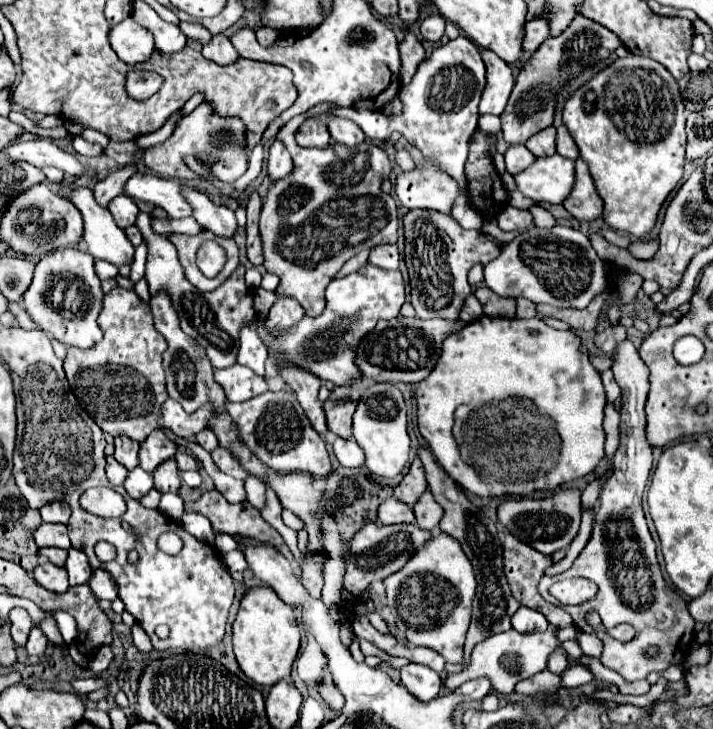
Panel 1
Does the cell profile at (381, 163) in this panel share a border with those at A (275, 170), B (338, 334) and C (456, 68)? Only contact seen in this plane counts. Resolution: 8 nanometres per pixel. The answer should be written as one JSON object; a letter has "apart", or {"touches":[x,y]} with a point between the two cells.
{"A":{"touches":[291,159]},"B":{"touches":[325,300]},"C":{"touches":[374,141]}}

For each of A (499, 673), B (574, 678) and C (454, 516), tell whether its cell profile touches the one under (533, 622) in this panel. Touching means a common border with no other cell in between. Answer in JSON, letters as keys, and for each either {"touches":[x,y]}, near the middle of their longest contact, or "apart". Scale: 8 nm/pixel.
{"A":{"touches":[530,632]},"B":"apart","C":{"touches":[512,616]}}

